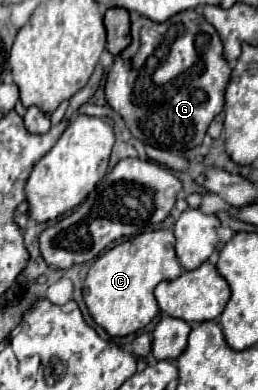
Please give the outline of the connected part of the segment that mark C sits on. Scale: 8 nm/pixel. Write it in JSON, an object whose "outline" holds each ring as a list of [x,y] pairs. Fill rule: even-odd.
{"outline":[[[150,230],[116,244],[94,260],[84,280],[82,296],[94,322],[110,336],[128,336],[150,324],[158,314],[158,302],[154,298],[156,284],[162,280],[174,280],[184,272],[176,258],[174,242],[176,238],[172,230]]]}

